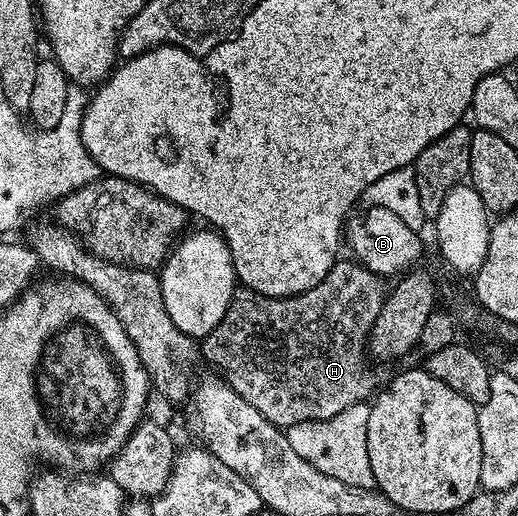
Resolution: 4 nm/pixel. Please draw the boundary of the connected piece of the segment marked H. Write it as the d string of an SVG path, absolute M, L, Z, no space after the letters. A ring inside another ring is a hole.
M336 261L313 289L285 299L271 299L240 286L229 301L229 309L225 309L225 317L201 340L201 355L203 351L204 357L219 370L218 378L245 397L274 427L286 429L305 421L337 417L337 413L370 400L380 386L367 355L371 330L385 298L384 280L358 261L343 262Z

